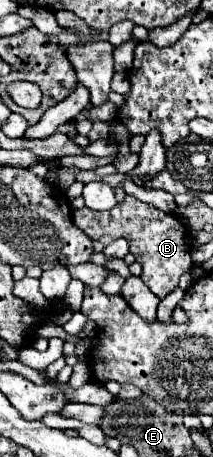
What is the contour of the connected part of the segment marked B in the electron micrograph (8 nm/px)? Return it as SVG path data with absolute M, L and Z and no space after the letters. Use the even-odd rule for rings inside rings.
M126 195L122 203L108 211L92 211L88 207L78 209L72 213L72 221L76 227L80 227L90 239L102 241L108 245L114 239L126 239L130 243L130 253L136 257L136 261L142 265L142 281L156 293L158 299L164 299L170 291L178 287L178 279L182 273L188 273L192 269L190 259L190 243L188 243L188 229L174 213L164 213L148 203L138 201L132 195Z

